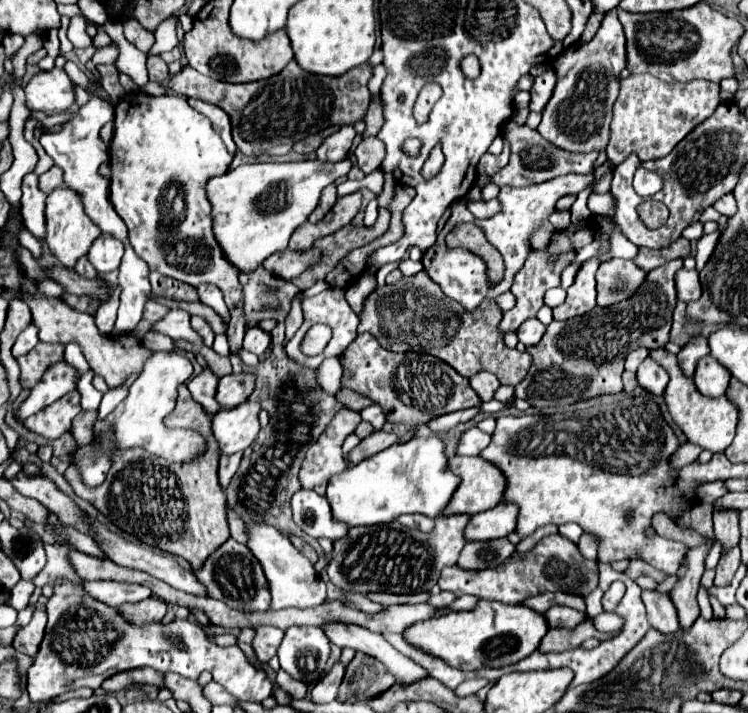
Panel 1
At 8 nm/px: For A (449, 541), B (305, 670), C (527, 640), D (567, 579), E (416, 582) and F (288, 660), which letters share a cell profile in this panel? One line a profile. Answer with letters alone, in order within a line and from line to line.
A E
B F
C
D

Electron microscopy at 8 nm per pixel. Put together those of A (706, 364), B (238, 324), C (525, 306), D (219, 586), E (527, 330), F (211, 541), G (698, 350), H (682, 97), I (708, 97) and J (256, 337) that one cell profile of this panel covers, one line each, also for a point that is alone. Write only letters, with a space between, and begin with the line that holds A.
A
B
C
D
E
F
G
H I
J

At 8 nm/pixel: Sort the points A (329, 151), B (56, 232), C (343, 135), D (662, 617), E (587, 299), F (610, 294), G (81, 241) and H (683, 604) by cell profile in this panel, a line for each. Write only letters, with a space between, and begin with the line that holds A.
A C
B G
D
E
F
H

